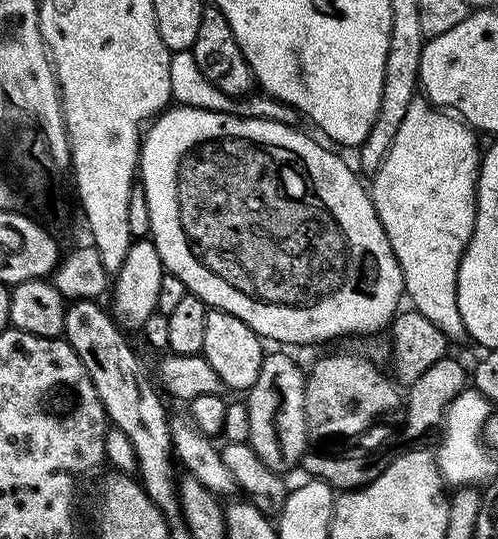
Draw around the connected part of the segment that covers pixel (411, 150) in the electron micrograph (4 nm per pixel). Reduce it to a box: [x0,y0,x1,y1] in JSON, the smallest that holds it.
[369,96,480,340]

